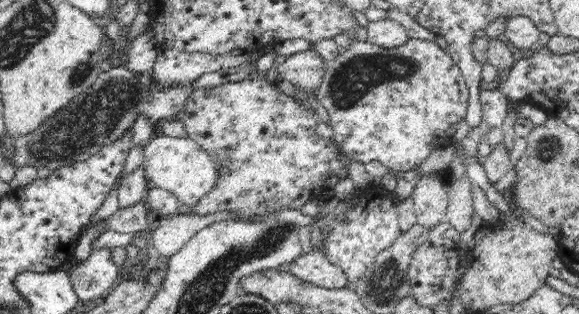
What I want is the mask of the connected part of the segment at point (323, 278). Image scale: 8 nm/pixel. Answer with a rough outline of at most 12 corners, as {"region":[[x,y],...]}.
{"region":[[320,252],[290,263],[289,272],[324,288],[342,288],[347,274]]}

